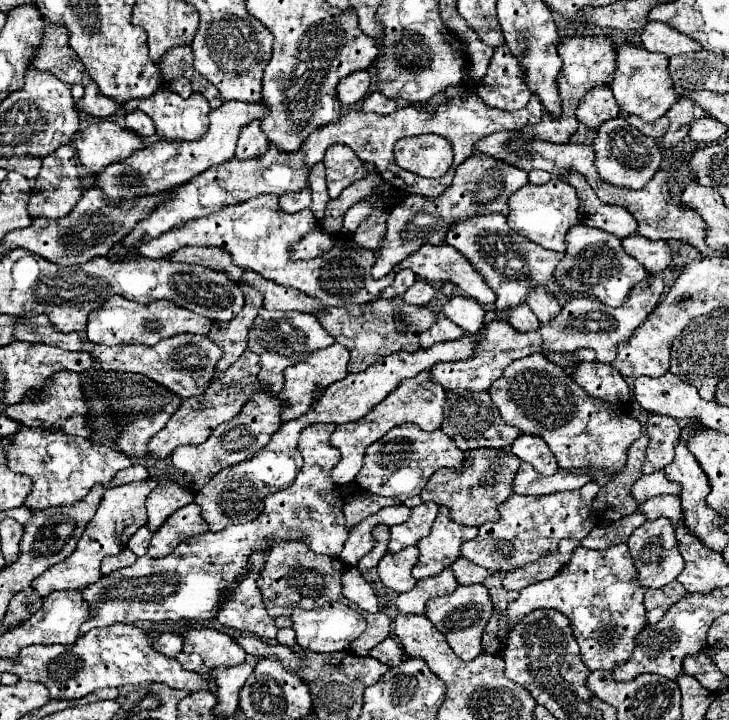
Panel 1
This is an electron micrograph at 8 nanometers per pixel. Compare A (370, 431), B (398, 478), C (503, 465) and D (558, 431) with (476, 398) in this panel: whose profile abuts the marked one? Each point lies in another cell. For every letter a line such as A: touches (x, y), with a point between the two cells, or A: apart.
A: touches (442, 408)
B: touches (451, 439)
C: touches (487, 447)
D: touches (500, 413)

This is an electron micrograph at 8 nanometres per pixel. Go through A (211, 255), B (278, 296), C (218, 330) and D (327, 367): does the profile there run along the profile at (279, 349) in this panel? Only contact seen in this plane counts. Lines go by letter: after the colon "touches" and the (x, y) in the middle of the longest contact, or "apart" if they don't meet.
A: apart
B: touches (287, 311)
C: touches (251, 327)
D: touches (301, 361)

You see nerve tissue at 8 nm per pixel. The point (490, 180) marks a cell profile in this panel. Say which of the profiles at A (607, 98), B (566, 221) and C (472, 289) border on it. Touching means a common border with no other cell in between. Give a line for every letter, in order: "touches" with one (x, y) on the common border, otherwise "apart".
A: apart
B: touches (511, 195)
C: touches (416, 251)

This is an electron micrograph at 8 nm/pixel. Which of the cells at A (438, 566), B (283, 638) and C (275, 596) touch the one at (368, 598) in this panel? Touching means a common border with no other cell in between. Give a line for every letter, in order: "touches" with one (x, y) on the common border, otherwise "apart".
A: apart
B: apart
C: touches (341, 589)

